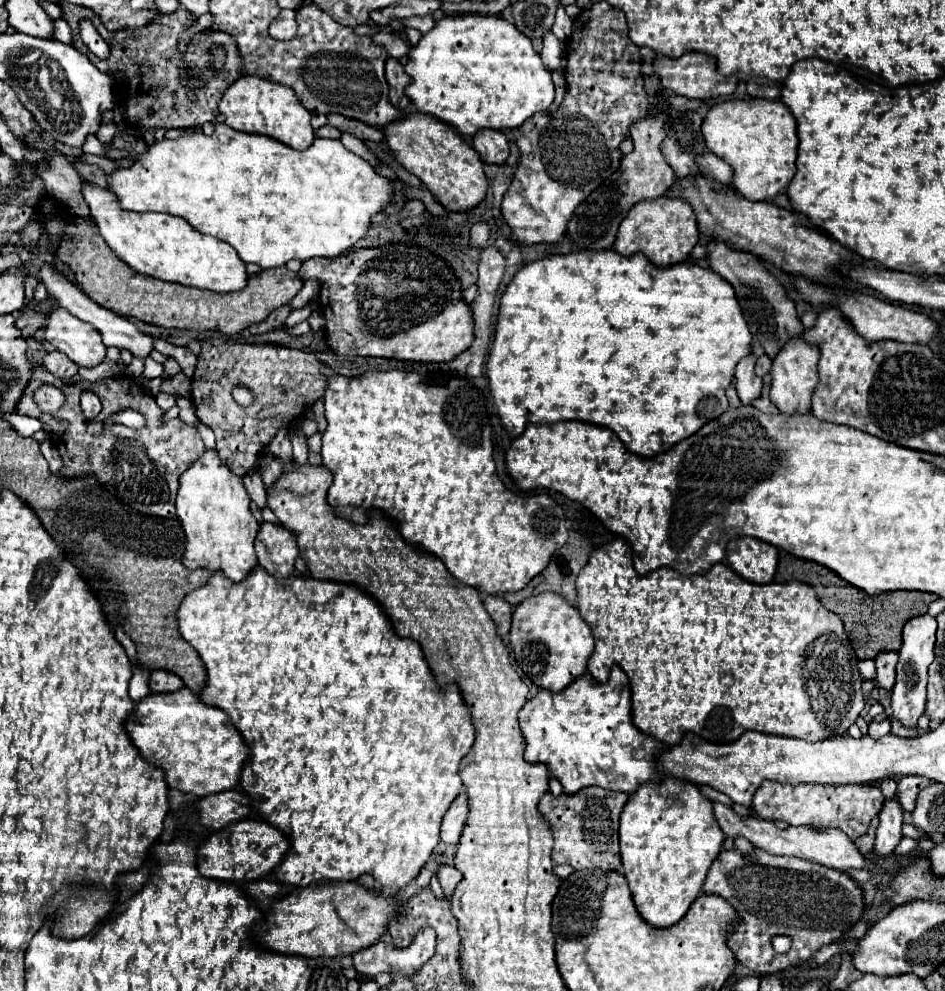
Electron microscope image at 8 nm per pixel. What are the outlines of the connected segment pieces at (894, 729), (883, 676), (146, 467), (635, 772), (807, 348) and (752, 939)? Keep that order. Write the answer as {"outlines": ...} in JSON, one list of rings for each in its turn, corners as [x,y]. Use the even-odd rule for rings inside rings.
{"outlines":[[[[889,718],[891,722],[891,733],[899,737],[915,737],[917,730],[904,727],[897,719]]],[[[885,651],[885,653],[877,655],[877,659],[875,659],[875,665],[877,665],[877,685],[881,689],[887,689],[887,691],[893,689],[897,659],[899,657],[897,657],[895,651]]],[[[37,367],[33,377],[17,405],[19,415],[35,417],[43,423],[43,429],[51,435],[59,455],[63,459],[61,477],[75,479],[83,475],[95,475],[101,483],[105,483],[117,497],[121,497],[129,507],[143,515],[153,517],[175,517],[175,495],[179,487],[179,477],[191,463],[201,459],[205,453],[203,441],[195,427],[181,423],[179,419],[165,419],[165,411],[159,409],[155,399],[133,379],[127,375],[119,375],[115,379],[103,379],[99,383],[79,381],[75,385],[65,385],[61,379],[51,375],[45,367]],[[41,385],[53,385],[65,393],[65,403],[55,413],[43,413],[33,395]],[[83,391],[93,391],[101,403],[103,411],[97,415],[99,419],[91,421],[83,415],[79,397]],[[135,409],[145,417],[143,429],[131,429],[121,423],[113,423],[105,427],[105,421],[119,411]]],[[[615,665],[611,669],[607,683],[597,683],[589,675],[583,675],[581,679],[573,681],[561,693],[551,693],[551,691],[541,689],[519,711],[519,723],[521,723],[523,737],[527,741],[525,761],[547,765],[547,769],[563,785],[563,791],[567,795],[571,795],[583,787],[591,787],[591,785],[633,795],[643,783],[661,779],[661,773],[653,771],[653,755],[657,755],[657,751],[665,751],[667,745],[641,733],[633,725],[629,679],[621,671],[619,665]]],[[[803,337],[789,341],[783,351],[773,359],[771,367],[771,401],[783,415],[809,415],[811,413],[811,395],[817,387],[817,361],[819,349],[815,345],[807,345]]],[[[737,849],[721,851],[715,863],[711,865],[707,881],[703,885],[703,895],[719,895],[729,905],[733,905],[733,909],[739,913],[739,921],[735,921],[735,929],[727,937],[727,945],[735,953],[737,961],[749,967],[757,975],[787,971],[797,963],[809,961],[823,945],[839,939],[849,927],[853,927],[853,923],[861,919],[865,911],[863,893],[859,885],[843,871],[829,869],[829,867],[809,863],[803,859],[797,859],[797,867],[783,867],[783,865],[789,865],[787,861],[793,861],[793,859],[769,855],[761,849],[757,849],[755,855],[743,855]],[[775,935],[789,935],[793,939],[793,947],[785,955],[779,955],[773,949],[771,939]]]]}

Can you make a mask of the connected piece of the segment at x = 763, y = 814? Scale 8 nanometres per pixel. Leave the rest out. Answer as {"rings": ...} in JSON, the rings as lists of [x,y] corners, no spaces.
{"rings":[[[765,781],[753,795],[751,809],[765,821],[785,821],[789,825],[807,825],[813,829],[841,829],[851,841],[865,835],[871,819],[881,811],[883,795],[873,785],[781,785]]]}

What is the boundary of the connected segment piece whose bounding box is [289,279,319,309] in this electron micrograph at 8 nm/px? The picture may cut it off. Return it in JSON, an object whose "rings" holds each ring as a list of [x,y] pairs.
{"rings":[[[307,279],[305,285],[303,285],[303,289],[291,299],[289,307],[291,307],[291,309],[301,309],[301,307],[305,307],[309,301],[317,299],[317,295],[319,295],[319,283],[317,283],[317,279]]]}

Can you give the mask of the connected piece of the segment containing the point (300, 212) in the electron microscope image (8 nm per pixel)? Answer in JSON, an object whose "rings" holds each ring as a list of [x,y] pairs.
{"rings":[[[215,125],[215,133],[211,137],[203,135],[201,129],[195,129],[193,133],[185,133],[177,139],[165,139],[165,137],[157,139],[153,145],[147,147],[147,153],[139,155],[139,159],[131,167],[119,169],[119,171],[113,171],[111,175],[107,175],[107,189],[117,195],[121,209],[125,209],[125,211],[161,211],[161,213],[169,213],[169,215],[175,215],[175,217],[183,217],[195,231],[205,233],[205,235],[213,235],[213,237],[229,243],[245,263],[255,263],[261,269],[281,267],[291,259],[299,259],[299,261],[307,261],[311,257],[333,259],[333,257],[349,251],[367,233],[369,217],[373,217],[375,213],[383,211],[385,205],[389,205],[389,201],[393,197],[391,187],[393,187],[393,183],[389,179],[377,175],[367,161],[363,161],[359,155],[347,151],[341,141],[315,139],[309,149],[295,151],[295,149],[291,149],[291,147],[287,147],[287,145],[267,137],[267,135],[241,133],[241,131],[235,131],[227,125]]]}

